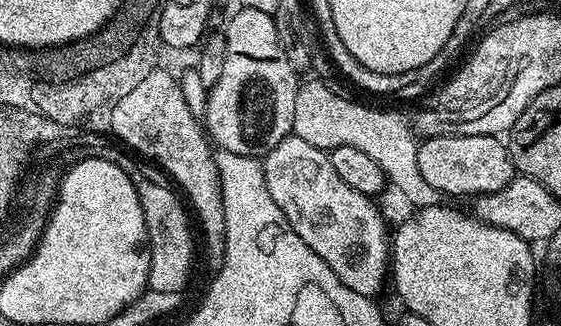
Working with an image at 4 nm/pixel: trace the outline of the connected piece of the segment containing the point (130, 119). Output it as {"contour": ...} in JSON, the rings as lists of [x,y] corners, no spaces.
{"contour":[[[156,68],[148,72],[148,76],[144,76],[144,80],[140,80],[140,84],[136,84],[136,88],[132,88],[128,96],[124,96],[124,100],[114,105],[108,126],[114,129],[113,137],[123,147],[129,148],[135,155],[143,154],[144,157],[151,158],[160,169],[167,170],[186,189],[185,201],[196,222],[198,217],[198,222],[202,225],[200,238],[201,241],[202,238],[206,241],[206,262],[211,268],[217,268],[224,260],[226,229],[214,150],[208,141],[203,123],[199,115],[198,118],[194,115],[181,84],[168,71],[162,69]]]}

